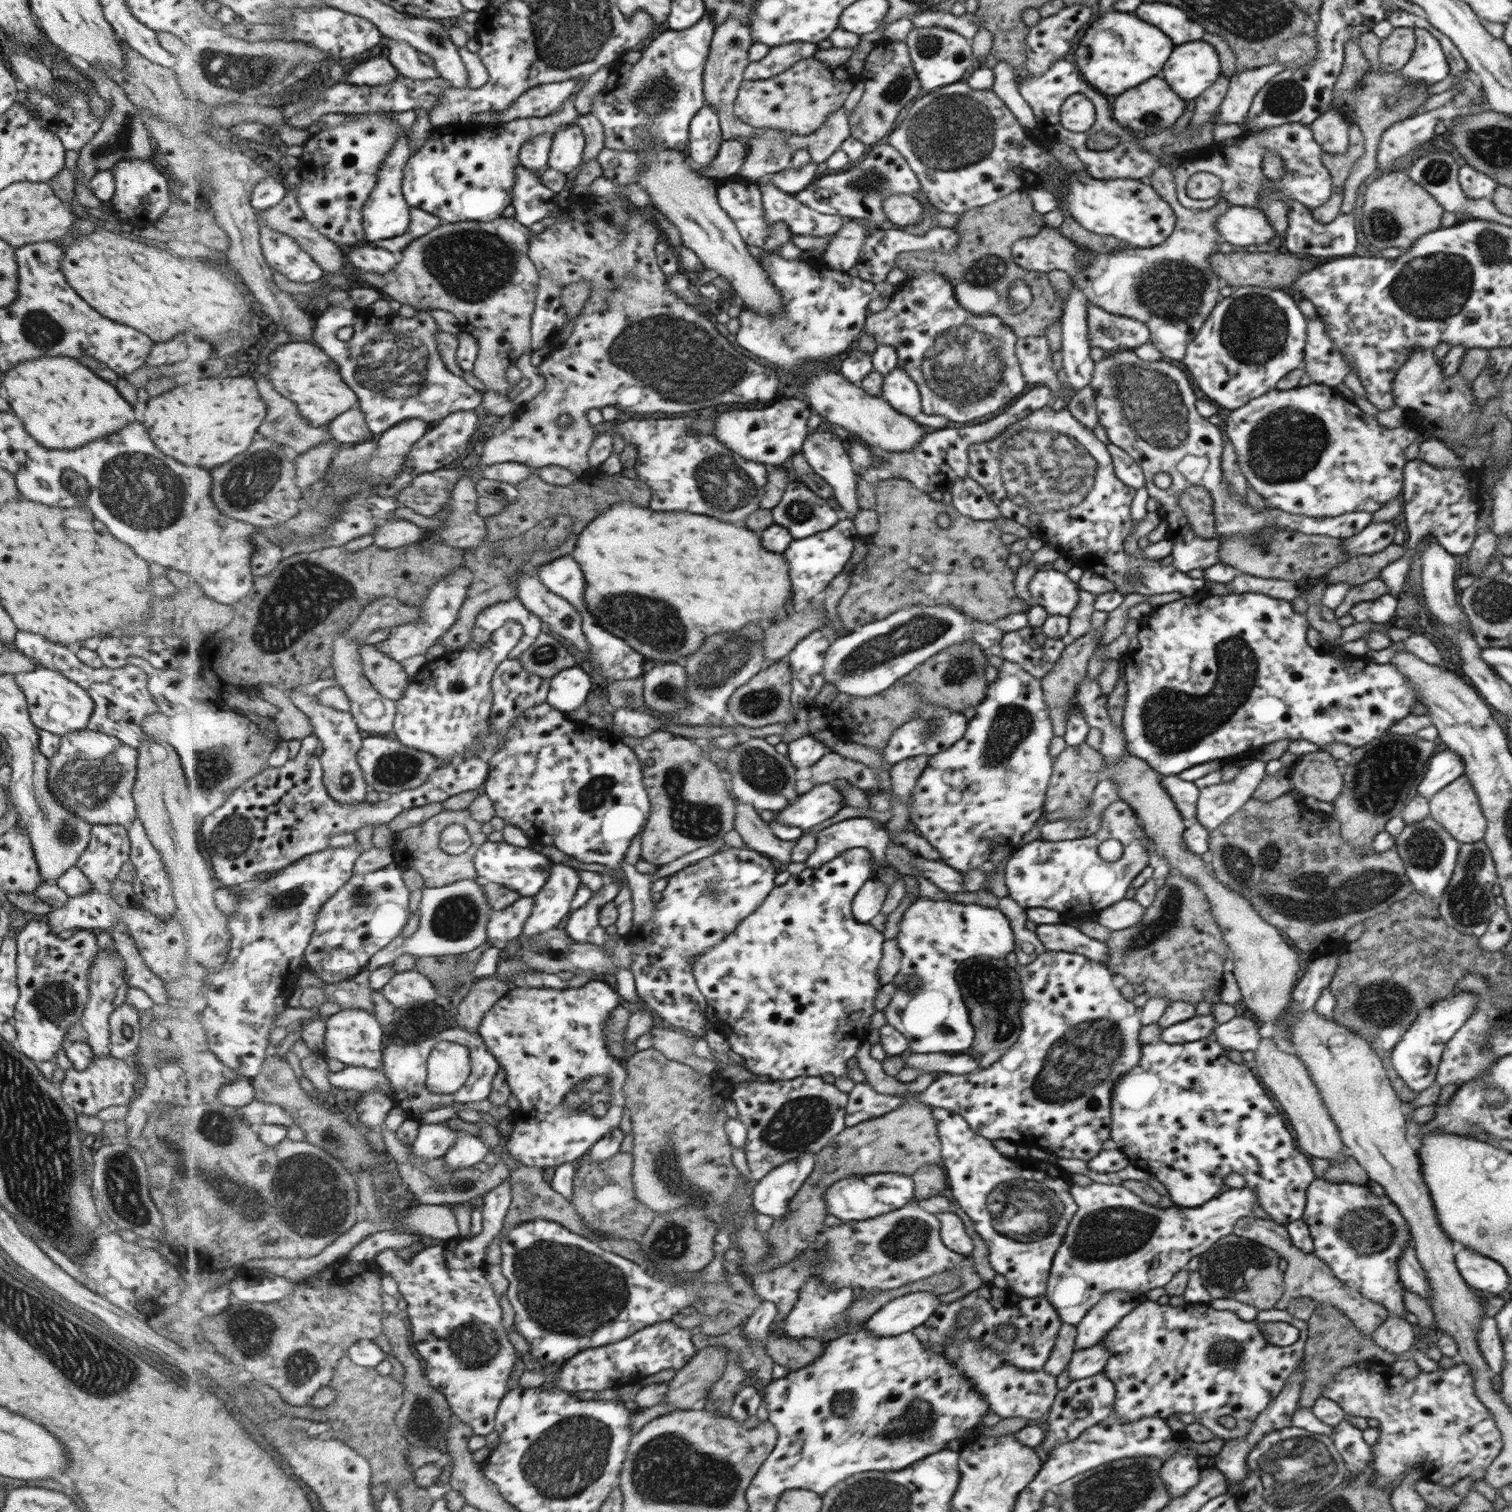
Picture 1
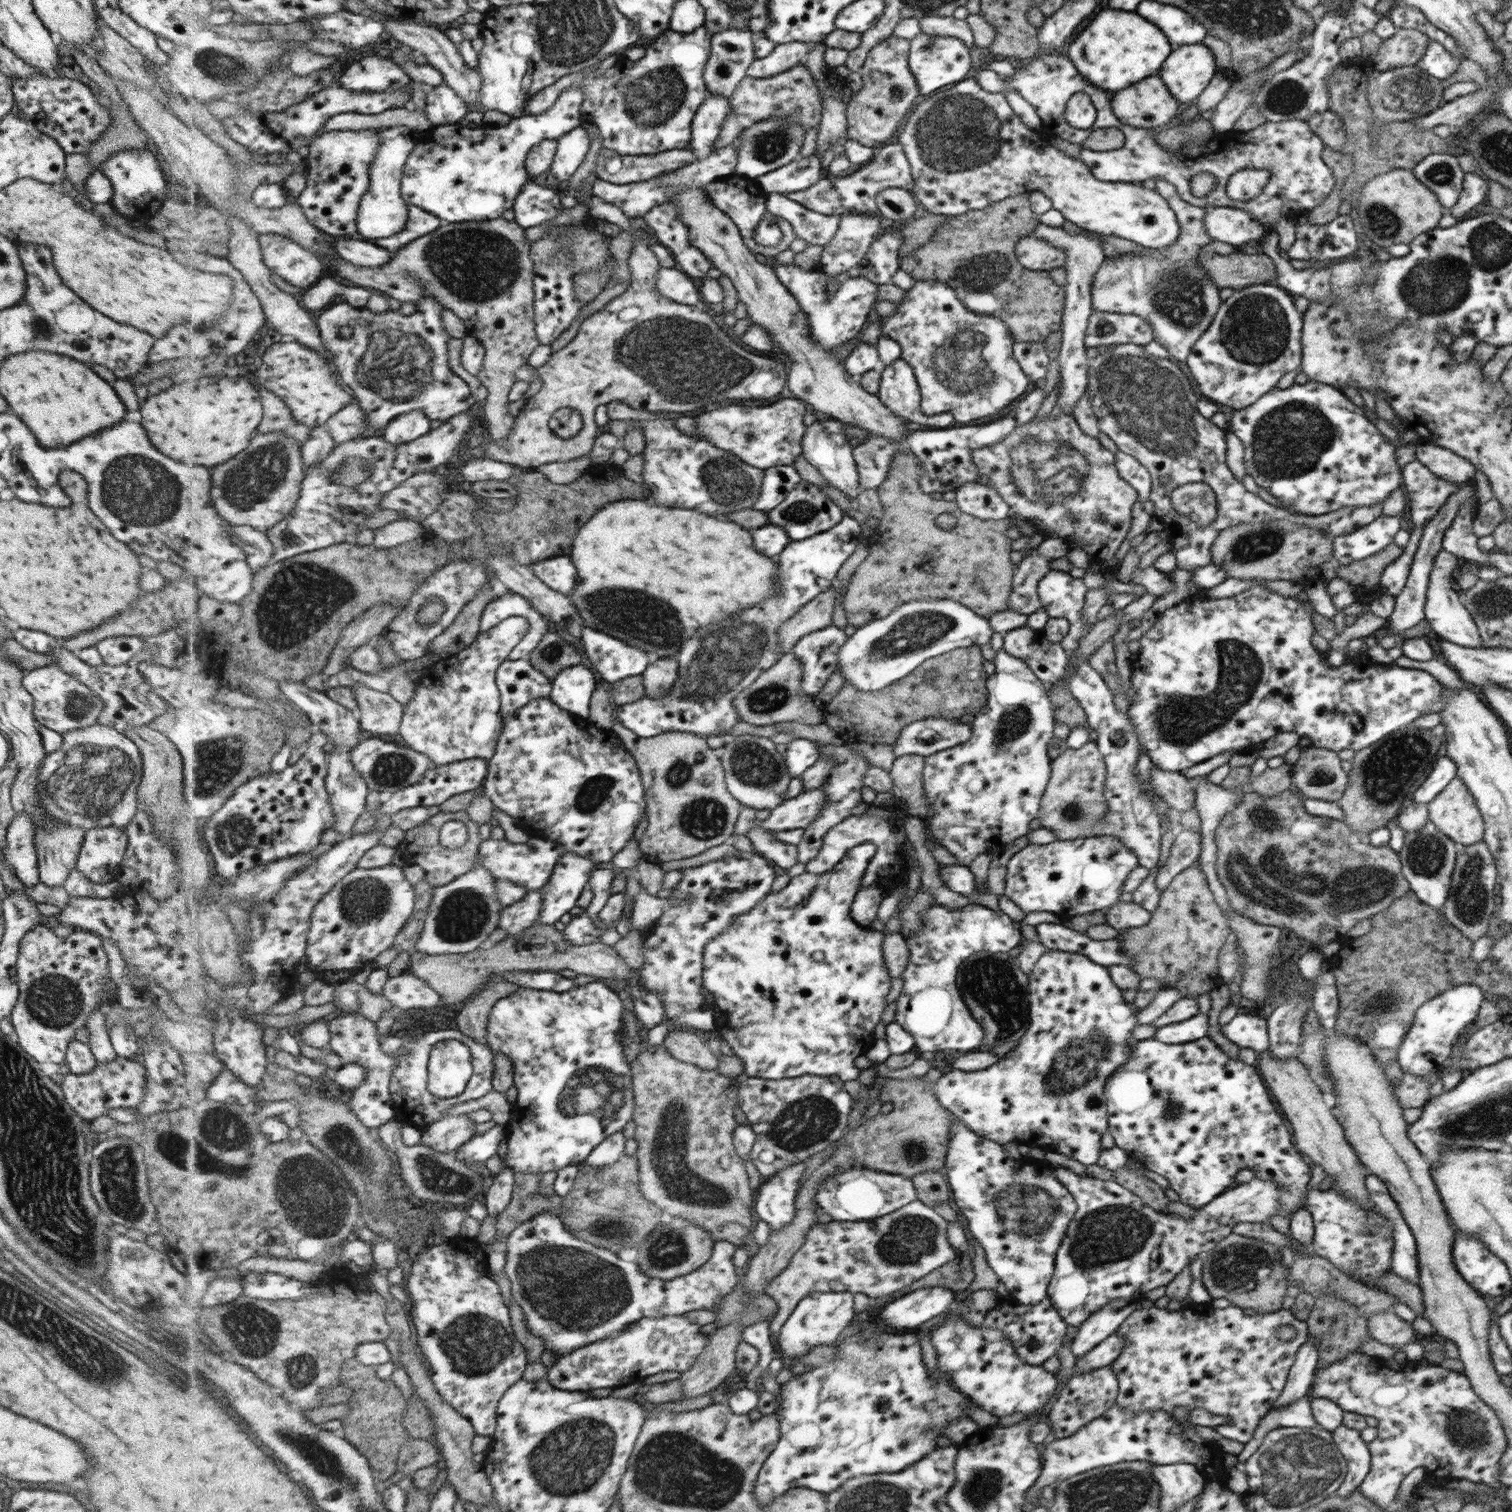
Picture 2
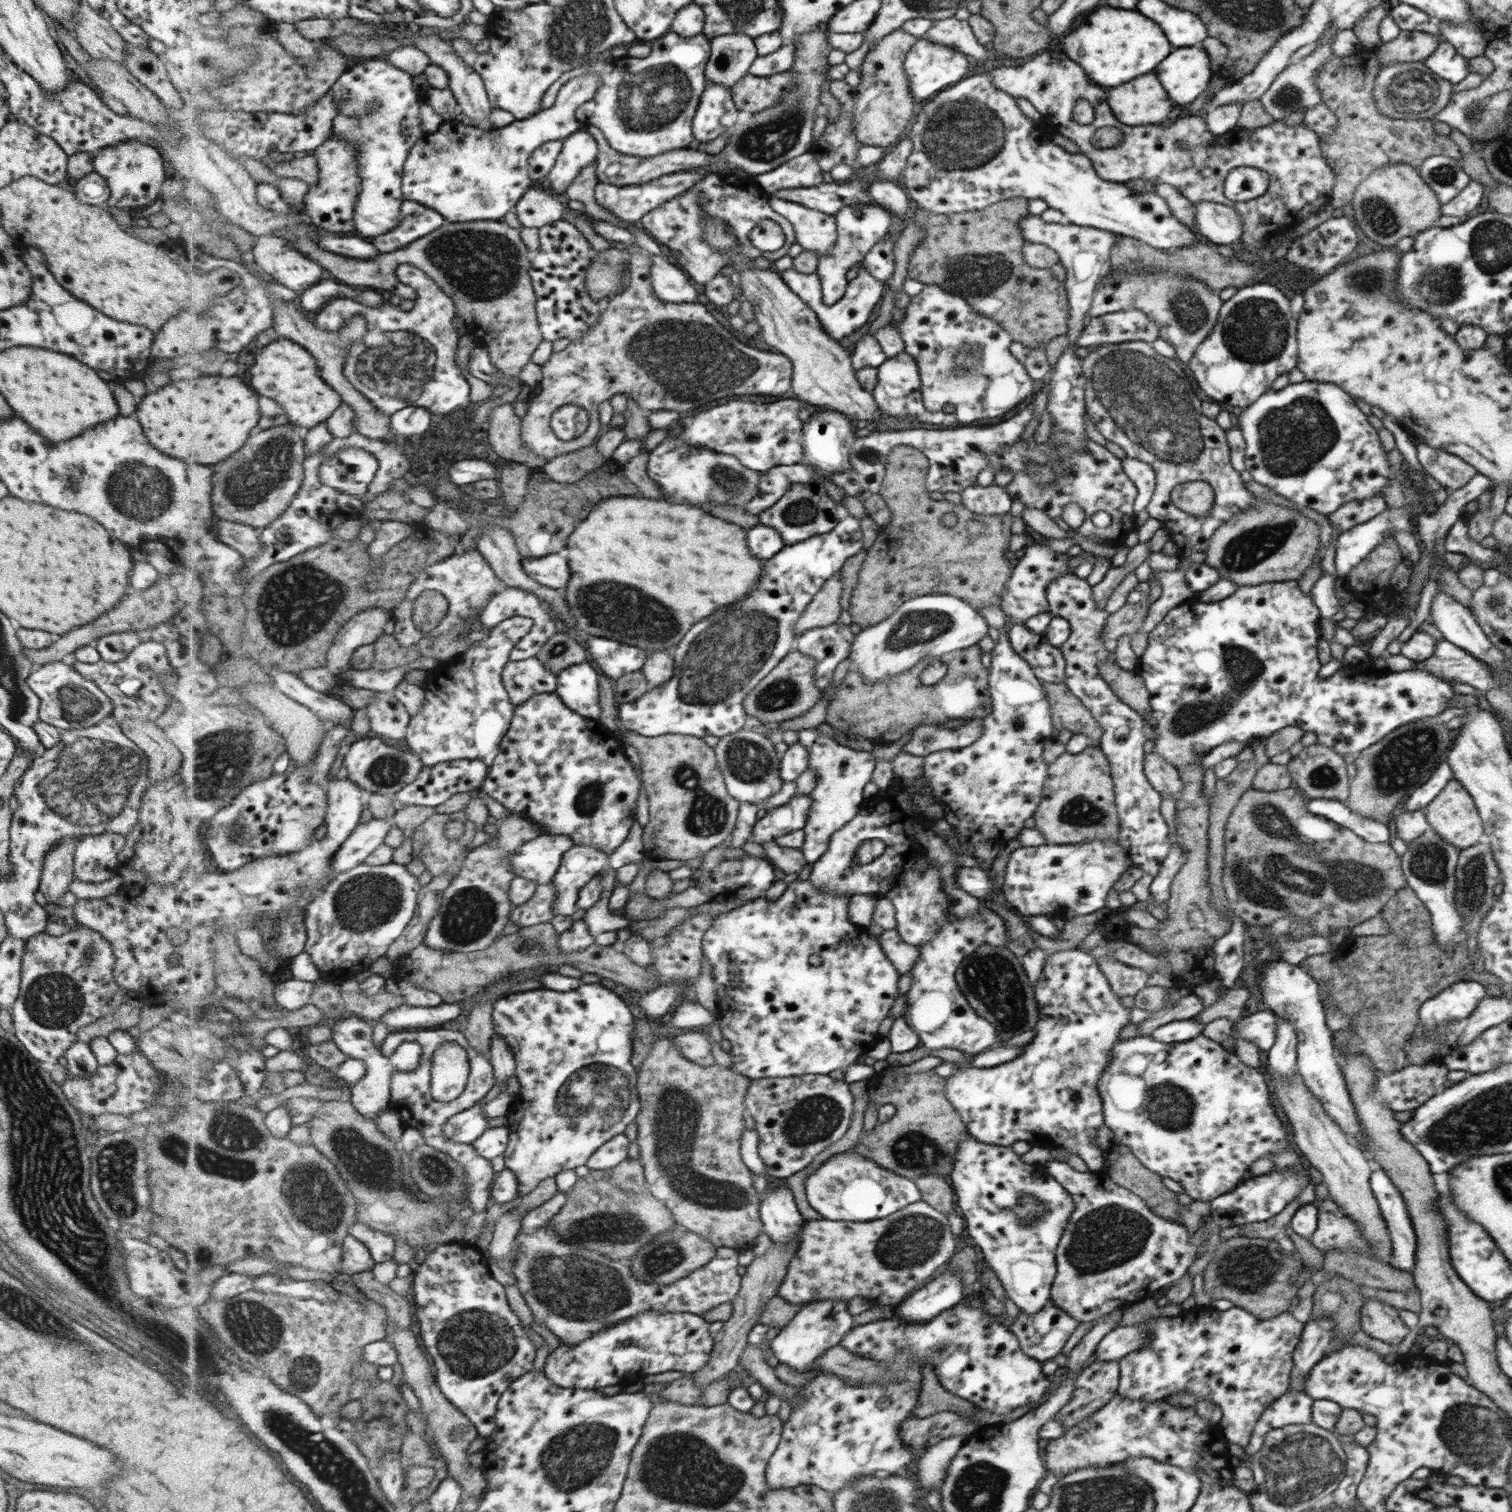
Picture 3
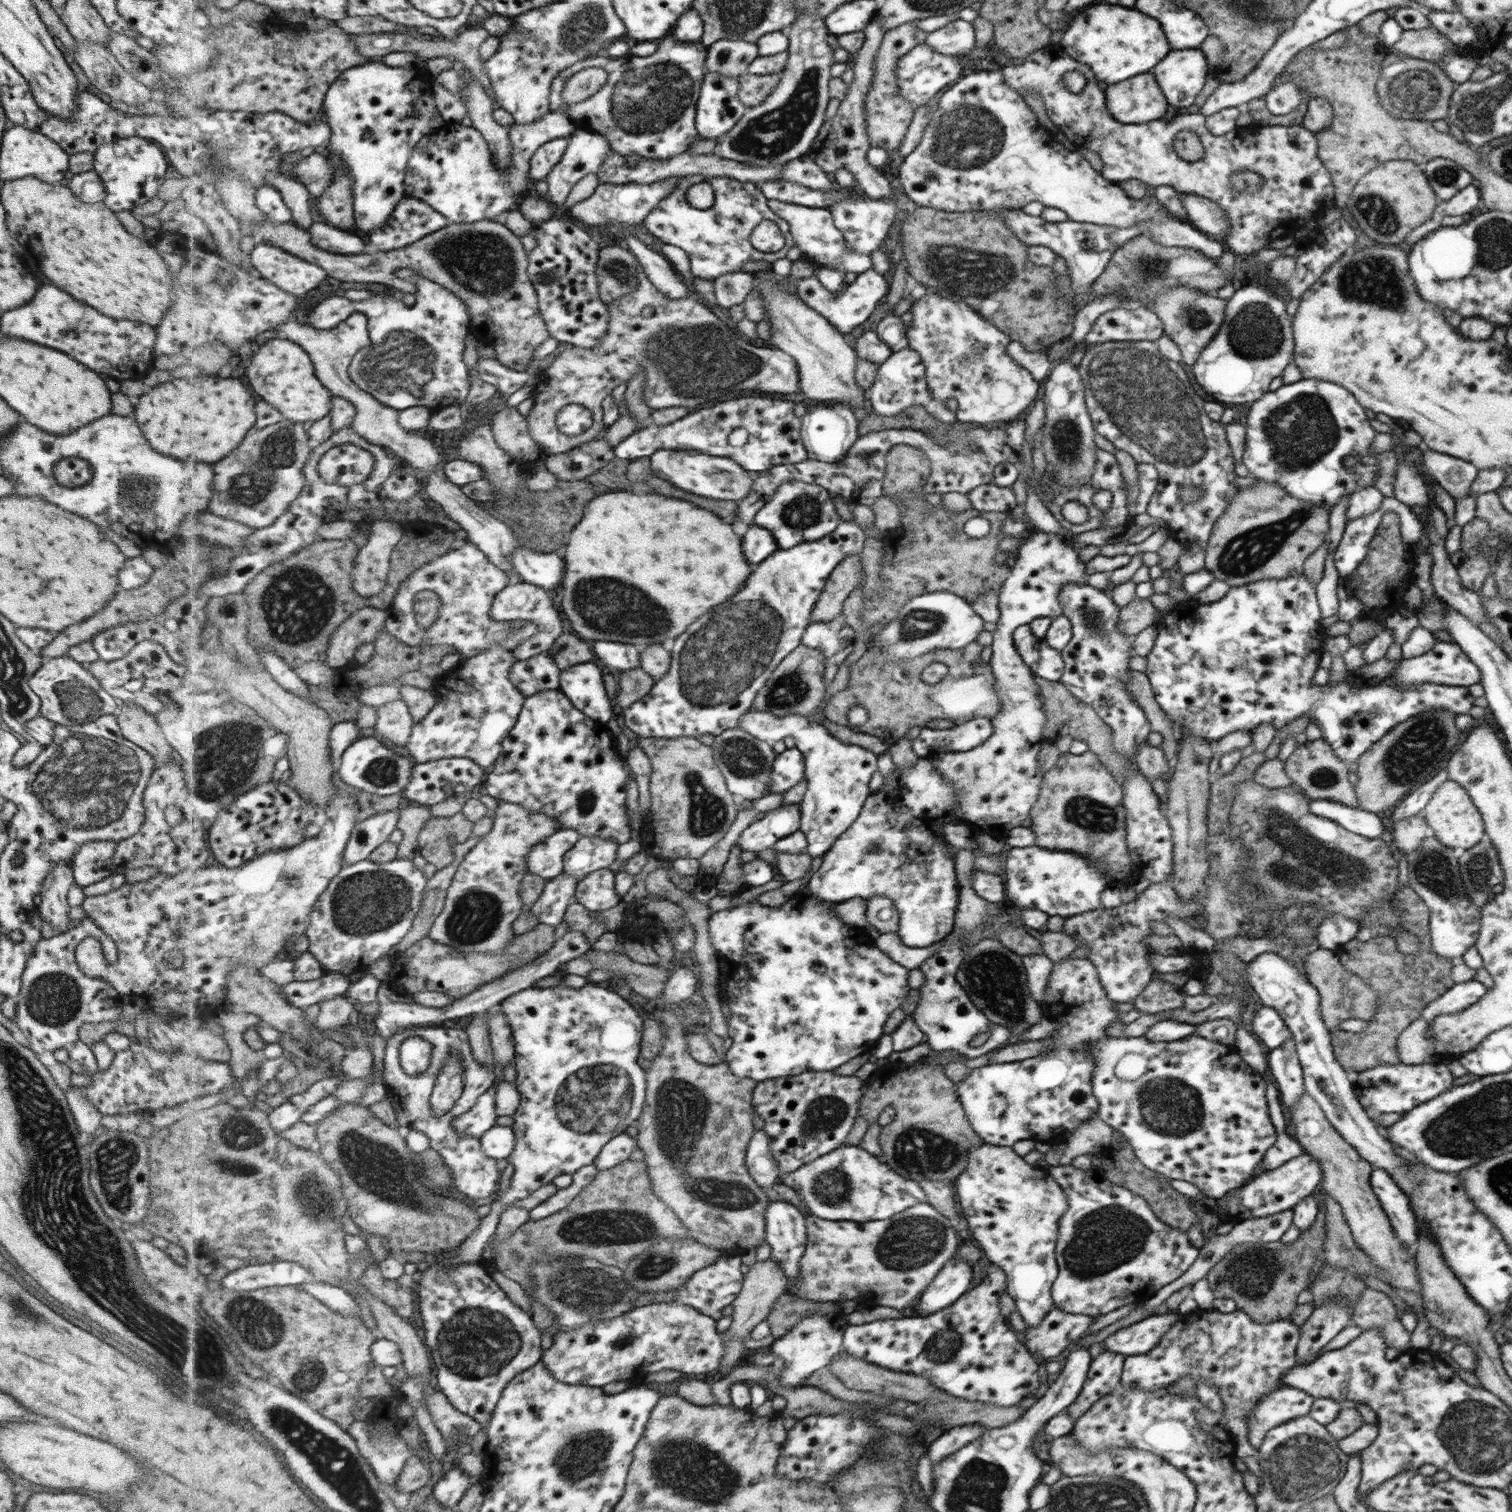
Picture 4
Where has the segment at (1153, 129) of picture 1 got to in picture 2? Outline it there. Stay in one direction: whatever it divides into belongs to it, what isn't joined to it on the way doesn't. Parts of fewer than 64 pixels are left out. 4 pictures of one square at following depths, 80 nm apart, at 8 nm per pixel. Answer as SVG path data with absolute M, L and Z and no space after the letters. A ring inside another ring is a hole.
M1157 76L1147 78L1147 82L1139 82L1139 86L1127 86L1127 90L1119 89L1113 92L1111 102L1119 122L1132 127L1157 128L1167 124L1177 112L1176 98Z

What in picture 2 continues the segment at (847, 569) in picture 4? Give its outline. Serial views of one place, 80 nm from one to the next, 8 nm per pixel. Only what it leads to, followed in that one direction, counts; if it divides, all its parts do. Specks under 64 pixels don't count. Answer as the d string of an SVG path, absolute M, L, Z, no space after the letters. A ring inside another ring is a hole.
M836 583L814 601L802 606L798 614L779 628L781 631L779 632L779 645L781 645L783 655L792 653L801 638L833 625L833 610L835 610L837 601L835 600L835 588L837 587Z

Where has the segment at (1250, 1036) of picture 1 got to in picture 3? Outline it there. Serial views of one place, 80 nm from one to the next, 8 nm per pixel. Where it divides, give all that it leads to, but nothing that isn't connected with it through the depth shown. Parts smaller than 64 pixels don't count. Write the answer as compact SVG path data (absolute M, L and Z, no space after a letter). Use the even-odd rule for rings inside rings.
M1271 1011L1240 1016L1232 1024L1232 1037L1248 1040L1261 1051L1268 1051L1277 1038L1277 1017Z

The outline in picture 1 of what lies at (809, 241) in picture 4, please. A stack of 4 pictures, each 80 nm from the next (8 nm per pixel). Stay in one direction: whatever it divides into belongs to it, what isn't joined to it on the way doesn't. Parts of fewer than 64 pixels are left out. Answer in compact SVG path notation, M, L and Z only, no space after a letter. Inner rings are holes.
M766 178L757 182L762 188L766 220L775 224L785 222L795 235L829 237L838 233L845 218L839 215L822 214L813 207L799 202L795 195L779 190Z

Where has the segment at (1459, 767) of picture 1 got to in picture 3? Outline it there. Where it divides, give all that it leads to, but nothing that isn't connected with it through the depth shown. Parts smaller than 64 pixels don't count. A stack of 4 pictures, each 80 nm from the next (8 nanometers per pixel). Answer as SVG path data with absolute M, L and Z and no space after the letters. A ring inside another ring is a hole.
M1441 762L1434 773L1404 799L1402 809L1405 811L1423 810L1452 777L1448 764Z

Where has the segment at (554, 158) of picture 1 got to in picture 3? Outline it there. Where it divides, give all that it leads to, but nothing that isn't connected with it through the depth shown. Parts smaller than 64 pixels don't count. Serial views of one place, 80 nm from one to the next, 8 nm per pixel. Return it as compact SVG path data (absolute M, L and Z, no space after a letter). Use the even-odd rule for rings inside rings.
M581 128L571 134L571 137L563 141L562 154L548 175L552 191L557 194L567 193L581 172L587 166L596 164L597 156L599 156L599 144L589 132Z

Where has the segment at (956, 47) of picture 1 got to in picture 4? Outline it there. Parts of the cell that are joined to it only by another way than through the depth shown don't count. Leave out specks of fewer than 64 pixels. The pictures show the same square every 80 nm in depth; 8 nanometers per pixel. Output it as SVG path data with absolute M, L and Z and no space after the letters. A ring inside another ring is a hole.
M925 42L915 45L910 52L905 53L896 64L896 77L900 95L911 101L916 107L926 105L927 100L931 100L941 88L947 84L953 84L961 74L961 66L956 55L946 55L938 53Z

